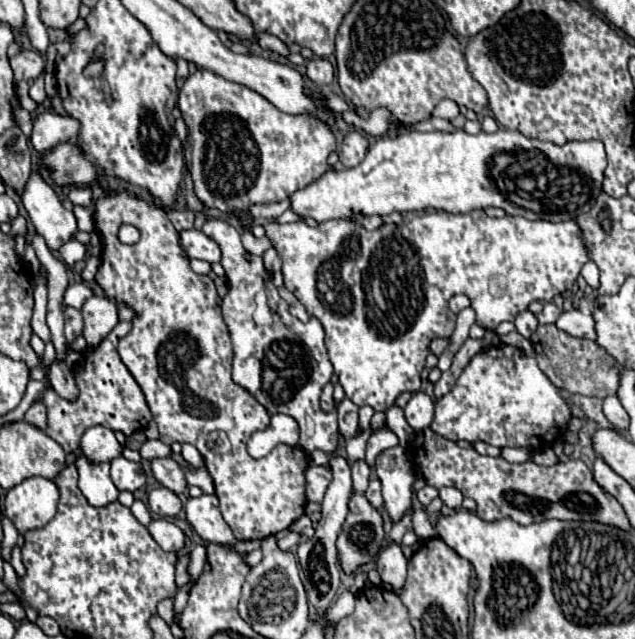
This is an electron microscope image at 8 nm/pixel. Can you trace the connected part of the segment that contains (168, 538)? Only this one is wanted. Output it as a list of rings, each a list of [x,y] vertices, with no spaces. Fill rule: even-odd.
[[[154,519],[150,525],[148,525],[148,531],[150,535],[156,539],[156,543],[164,549],[164,551],[182,551],[184,545],[186,545],[186,537],[184,533],[168,519]]]

